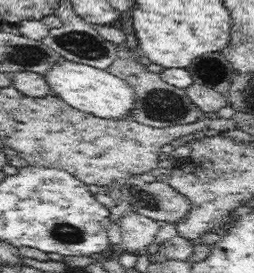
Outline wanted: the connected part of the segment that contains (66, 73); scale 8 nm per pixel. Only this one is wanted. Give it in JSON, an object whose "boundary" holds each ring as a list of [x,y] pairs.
{"boundary":[[[73,60],[58,62],[45,77],[49,89],[57,92],[62,100],[82,112],[92,114],[106,120],[122,120],[130,117],[136,104],[136,93],[126,82],[105,70],[93,68],[91,65],[76,63]]]}

